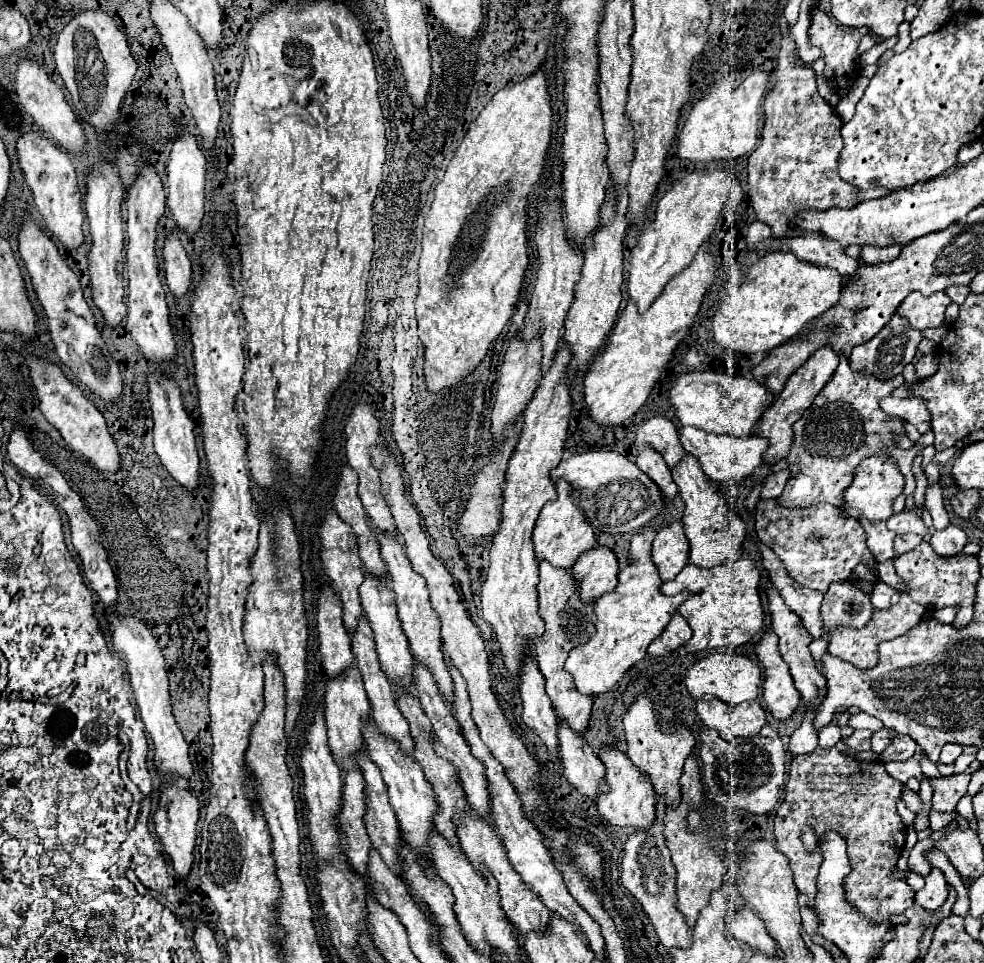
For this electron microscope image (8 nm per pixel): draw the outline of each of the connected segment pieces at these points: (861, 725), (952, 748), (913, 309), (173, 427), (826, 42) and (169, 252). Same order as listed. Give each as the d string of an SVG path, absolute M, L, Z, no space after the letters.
M864 712L852 715L848 721L848 726L854 730L870 729L872 732L878 731L884 725L881 720L876 717L870 716Z
M947 743L941 751L941 757L939 757L939 763L941 765L951 765L959 755L963 753L963 747L957 745L957 743Z
M915 291L903 299L899 313L909 319L911 327L921 331L925 327L939 327L945 319L945 309L949 303L951 297L945 291L933 293L929 297L923 297L919 291Z
M147 375L149 381L149 399L151 399L151 411L153 411L153 445L155 453L159 455L163 467L169 471L169 475L189 493L195 493L199 489L199 455L195 445L195 433L193 433L193 421L183 409L179 387L167 379L165 375Z
M819 3L811 9L811 27L809 27L809 43L819 47L825 53L825 69L823 77L825 81L837 89L837 93L849 89L857 79L857 47L863 35L867 35L869 29L845 29L841 25L835 25L829 15L819 7Z
M177 229L169 231L167 245L163 249L163 257L165 257L167 285L169 285L171 293L175 293L177 299L183 299L193 285L193 269L191 269L191 261L187 257L187 253L179 241Z

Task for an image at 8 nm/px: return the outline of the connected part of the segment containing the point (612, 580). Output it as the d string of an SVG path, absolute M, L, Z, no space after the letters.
M595 547L583 553L573 565L573 577L581 583L579 593L583 601L599 599L603 593L613 591L619 583L617 555L609 547Z

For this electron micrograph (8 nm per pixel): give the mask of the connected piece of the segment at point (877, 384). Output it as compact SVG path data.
M839 355L839 357L841 357L839 367L835 371L835 375L829 379L827 387L821 389L821 393L815 397L813 405L793 425L793 447L785 459L789 463L791 477L787 481L783 493L777 499L777 503L787 509L803 509L803 507L819 505L823 501L831 503L831 505L841 505L841 495L851 485L855 467L863 459L873 457L873 455L891 459L891 455L887 453L887 447L895 449L897 447L895 439L899 435L905 435L905 421L891 419L879 407L881 399L889 397L893 393L893 389L897 389L905 379L901 375L897 375L897 379L887 379L887 381L873 379L873 375L861 375L861 371L853 371L849 367L849 357L845 357L845 355Z

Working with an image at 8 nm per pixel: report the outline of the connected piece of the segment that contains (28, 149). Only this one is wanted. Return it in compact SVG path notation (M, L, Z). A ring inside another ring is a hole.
M27 133L17 141L17 153L19 163L23 169L23 175L27 179L27 185L33 191L35 205L39 213L45 219L47 231L61 241L69 251L75 251L85 245L83 235L83 223L85 223L85 211L83 211L83 195L79 193L75 167L65 151L61 151L55 143L51 143L47 137L39 133Z

